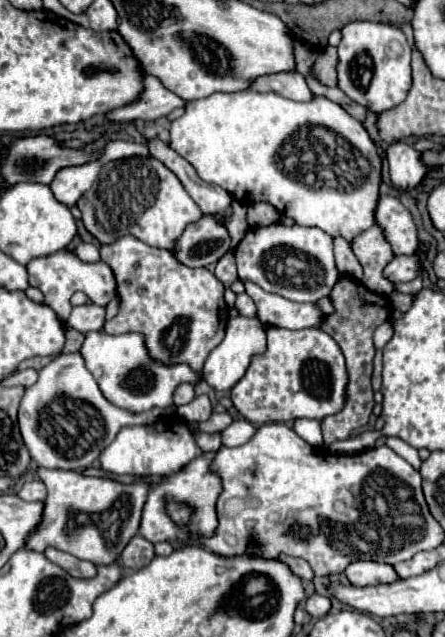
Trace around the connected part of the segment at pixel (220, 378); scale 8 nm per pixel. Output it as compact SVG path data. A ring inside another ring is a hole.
M245 316L229 318L223 342L217 348L213 348L213 352L205 360L203 378L217 392L229 392L243 378L253 356L259 356L259 354L265 354L265 352L267 352L267 330L259 322L259 318L245 318Z

